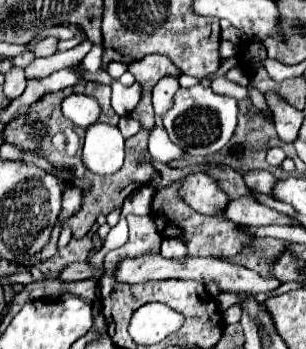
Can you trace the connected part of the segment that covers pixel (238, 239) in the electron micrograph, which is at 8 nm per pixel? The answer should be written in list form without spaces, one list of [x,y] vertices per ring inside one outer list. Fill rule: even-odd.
[[[185,177],[177,179],[175,183],[167,185],[165,189],[159,189],[155,193],[155,197],[153,197],[151,217],[153,217],[161,237],[165,237],[165,239],[181,239],[187,245],[189,255],[215,257],[215,259],[235,257],[245,247],[249,247],[251,241],[257,239],[255,235],[247,233],[245,225],[237,225],[237,223],[229,221],[225,217],[225,211],[217,213],[215,217],[205,217],[203,213],[197,213],[195,209],[189,209],[189,205],[185,205],[185,201],[181,201],[181,197],[177,197],[177,189],[181,189],[181,181],[185,181]]]

